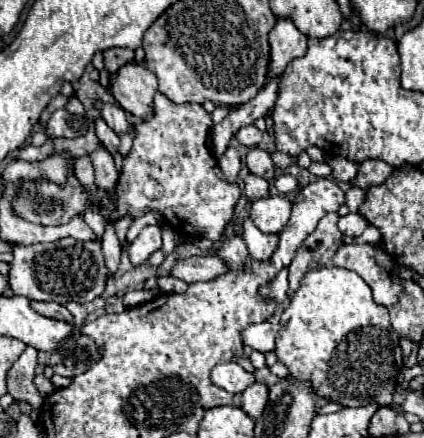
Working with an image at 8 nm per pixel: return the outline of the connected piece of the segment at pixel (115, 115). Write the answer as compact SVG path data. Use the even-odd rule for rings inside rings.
M97 103L99 111L101 111L101 117L107 121L107 125L121 137L123 133L131 133L135 127L133 123L129 121L127 113L117 105L117 103L111 103L111 105L105 105L105 103Z

